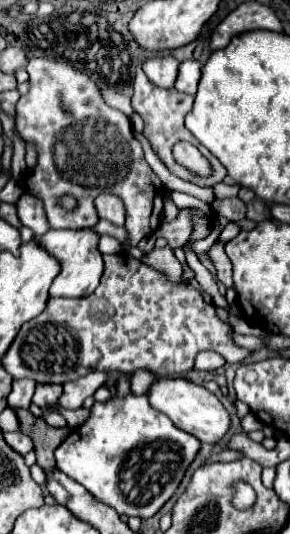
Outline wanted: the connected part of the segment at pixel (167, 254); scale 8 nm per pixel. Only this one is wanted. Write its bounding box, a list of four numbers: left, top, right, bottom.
[145,246,183,282]

